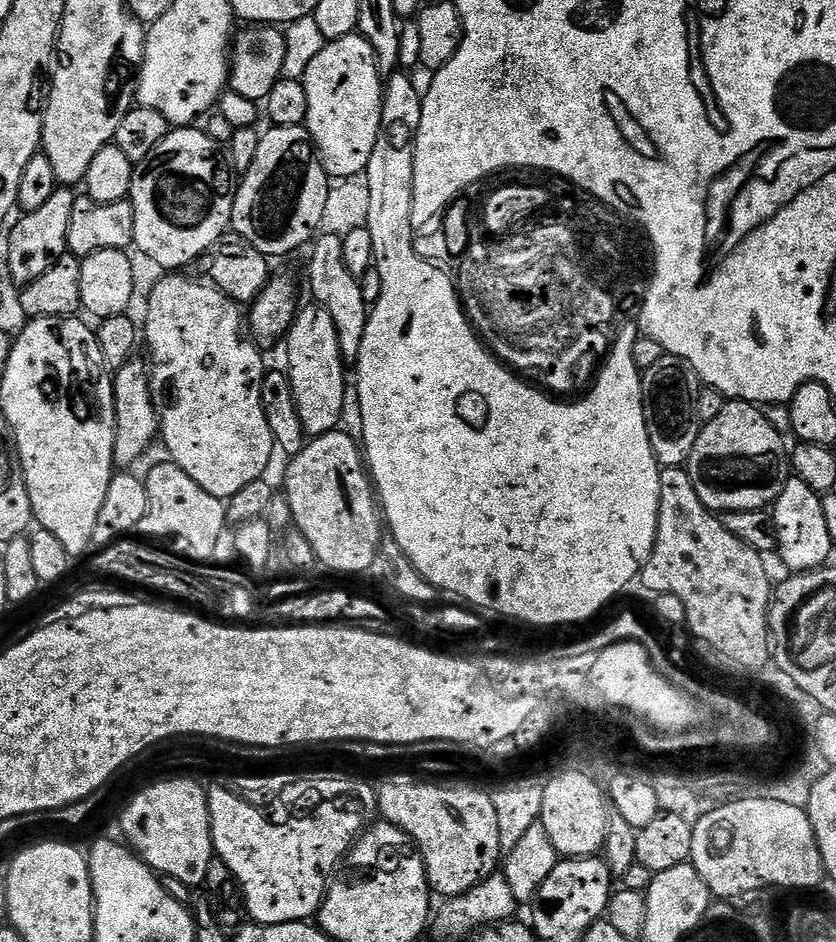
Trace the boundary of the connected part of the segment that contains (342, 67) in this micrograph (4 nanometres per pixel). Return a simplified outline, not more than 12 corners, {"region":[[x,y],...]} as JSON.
{"region":[[370,42],[325,43],[302,83],[332,180],[361,175],[384,101]]}

